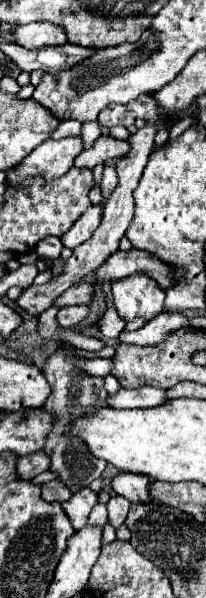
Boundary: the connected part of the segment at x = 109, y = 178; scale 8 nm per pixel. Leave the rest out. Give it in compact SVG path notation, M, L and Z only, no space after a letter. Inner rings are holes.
M107 163L105 167L105 173L103 173L103 179L101 179L101 195L103 195L103 201L101 201L101 209L107 205L113 189L117 185L117 173L115 173L115 167L111 163Z

